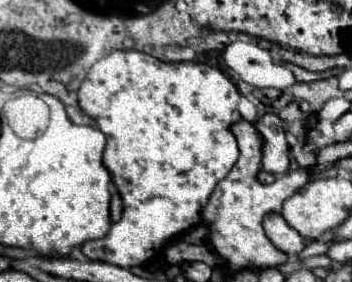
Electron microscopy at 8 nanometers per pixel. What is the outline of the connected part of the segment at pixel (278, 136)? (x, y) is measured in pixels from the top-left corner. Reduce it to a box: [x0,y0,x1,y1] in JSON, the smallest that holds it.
[256,115,290,175]

